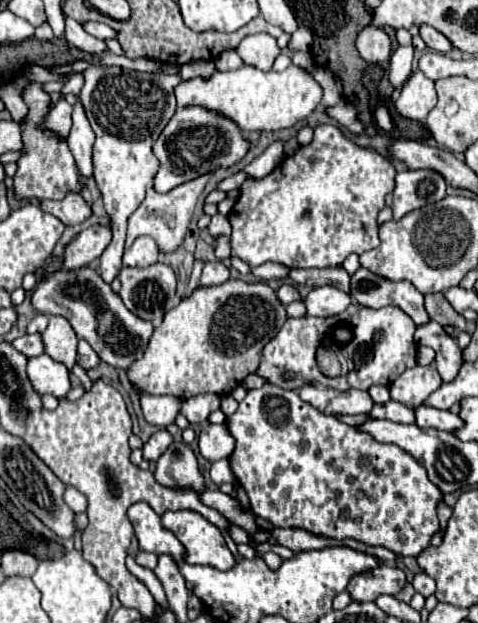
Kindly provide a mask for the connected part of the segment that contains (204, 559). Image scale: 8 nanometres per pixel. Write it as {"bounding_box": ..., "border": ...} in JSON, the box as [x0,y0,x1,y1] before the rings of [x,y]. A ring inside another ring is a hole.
{"bounding_box":[162,510,234,570],"border":[[[190,510],[168,512],[168,516],[162,516],[162,522],[184,546],[184,560],[188,564],[214,566],[216,570],[230,570],[234,566],[234,556],[220,530],[200,514]]]}

